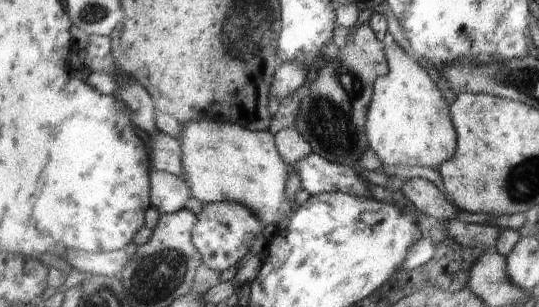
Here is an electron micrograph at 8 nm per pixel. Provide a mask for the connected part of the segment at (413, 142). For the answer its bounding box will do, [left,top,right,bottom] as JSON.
[365,43,457,169]

